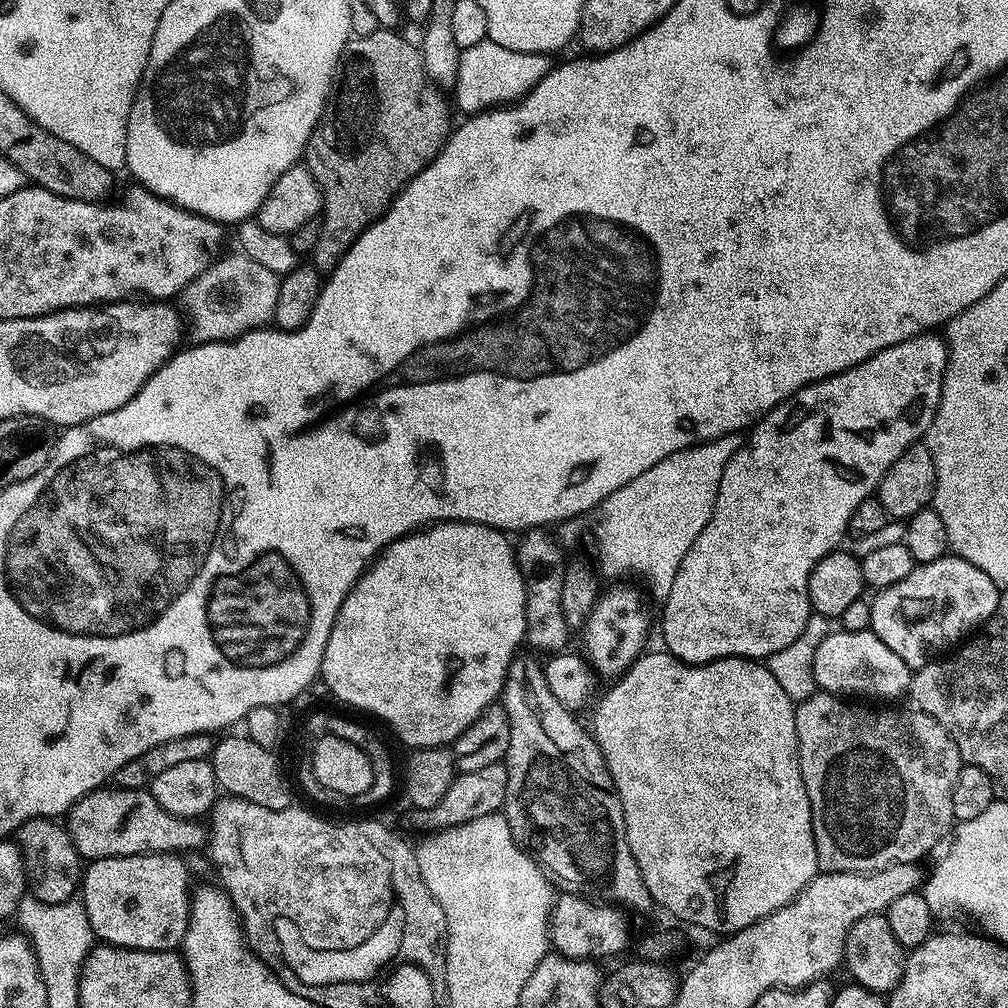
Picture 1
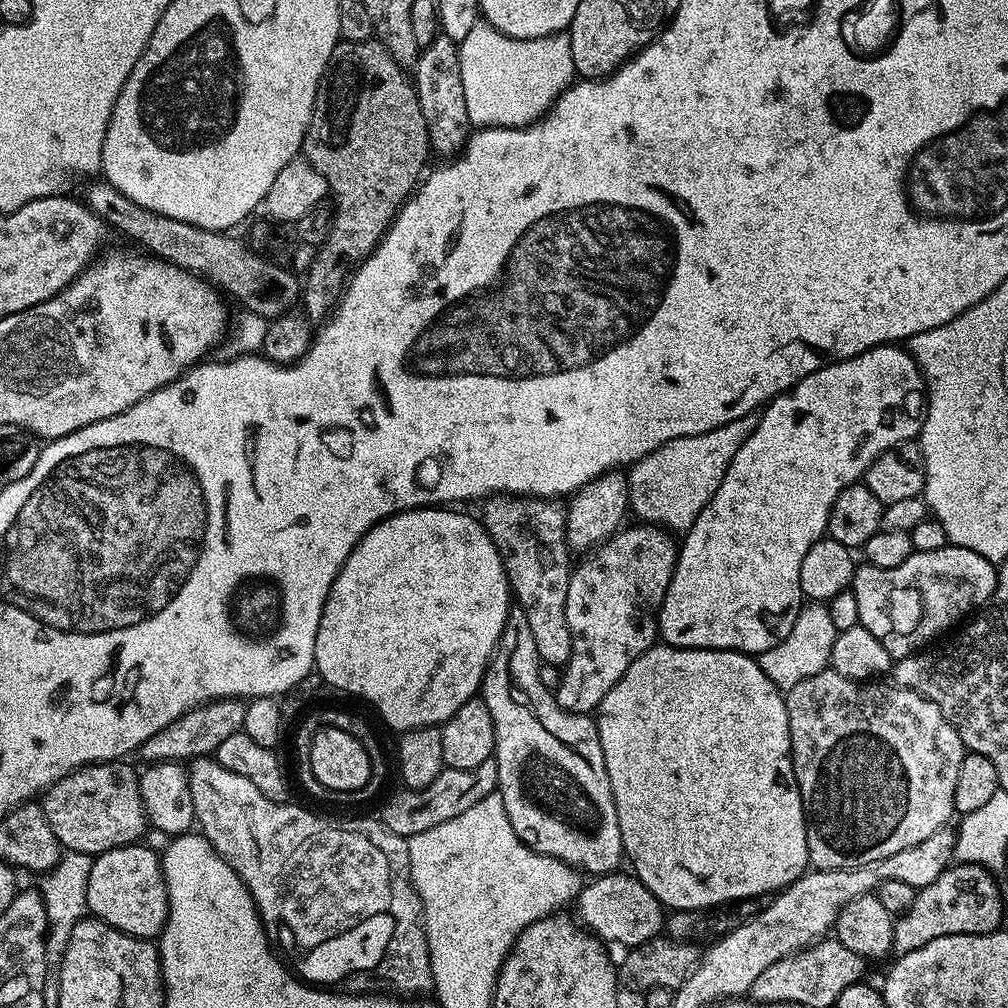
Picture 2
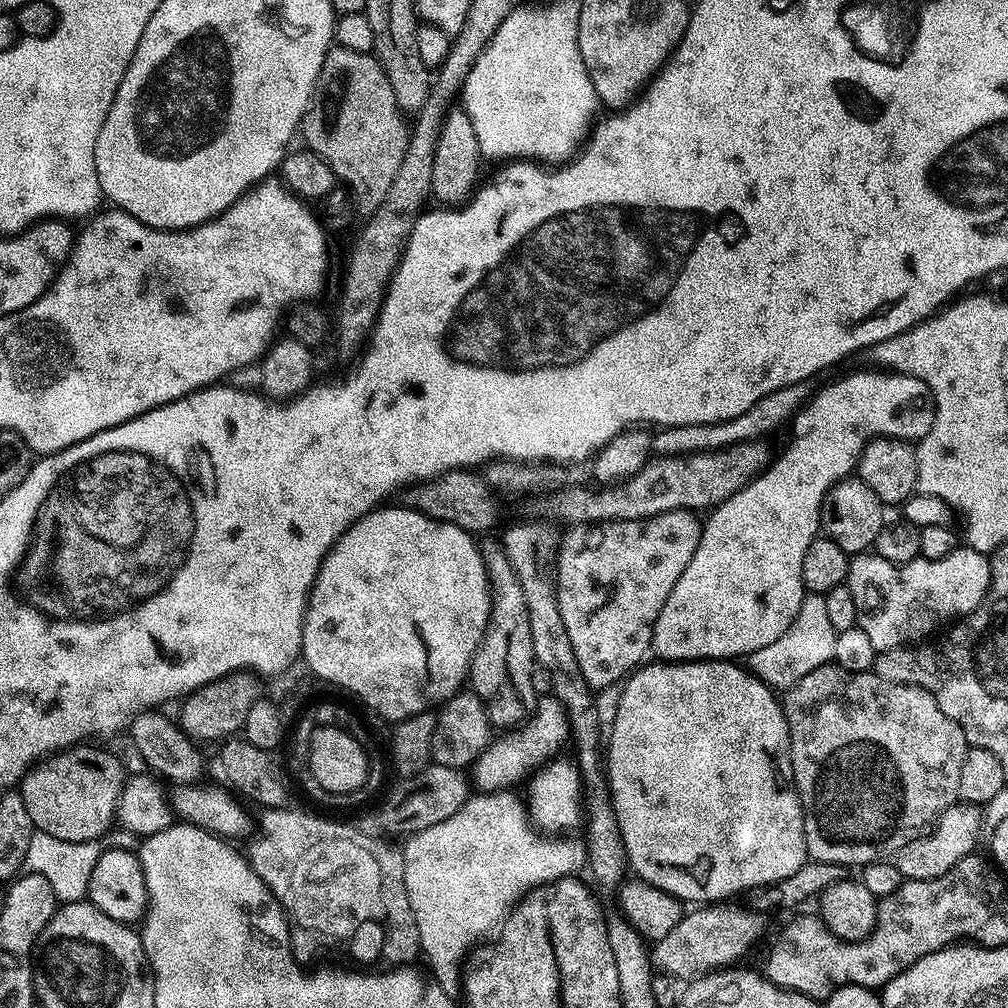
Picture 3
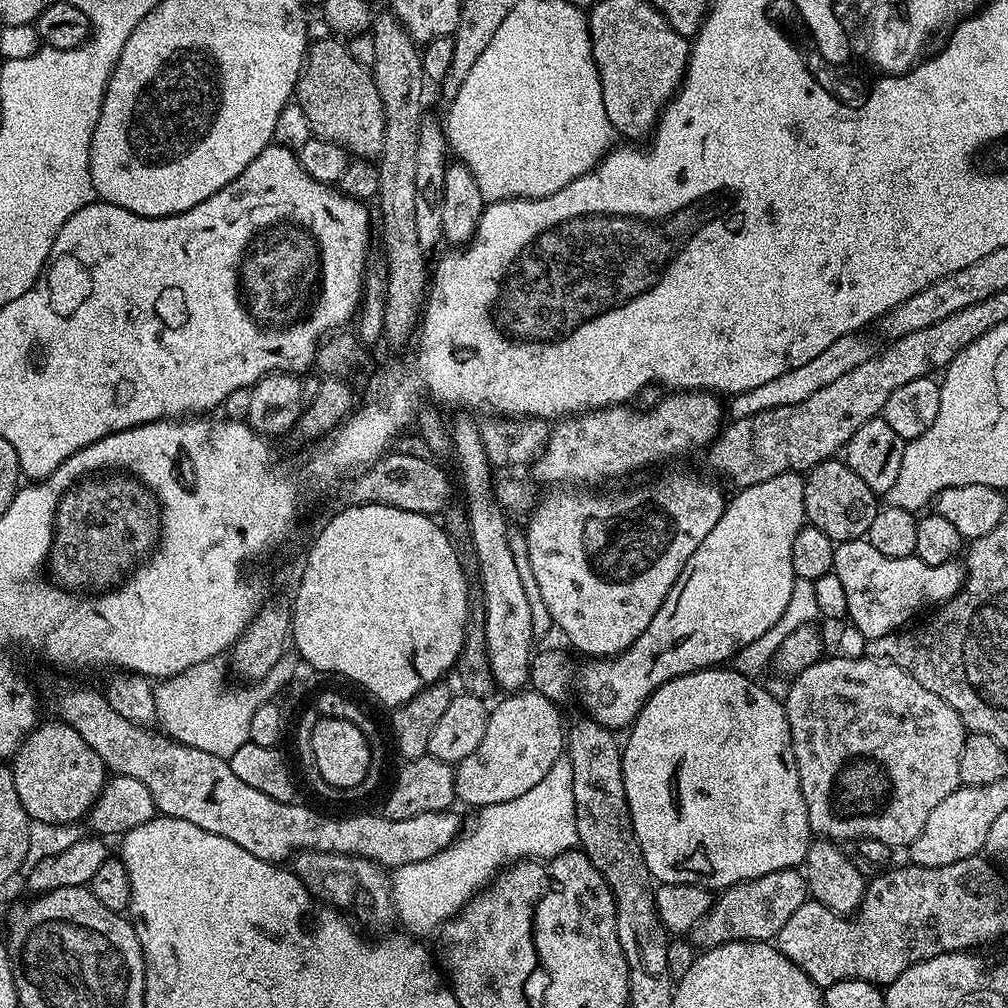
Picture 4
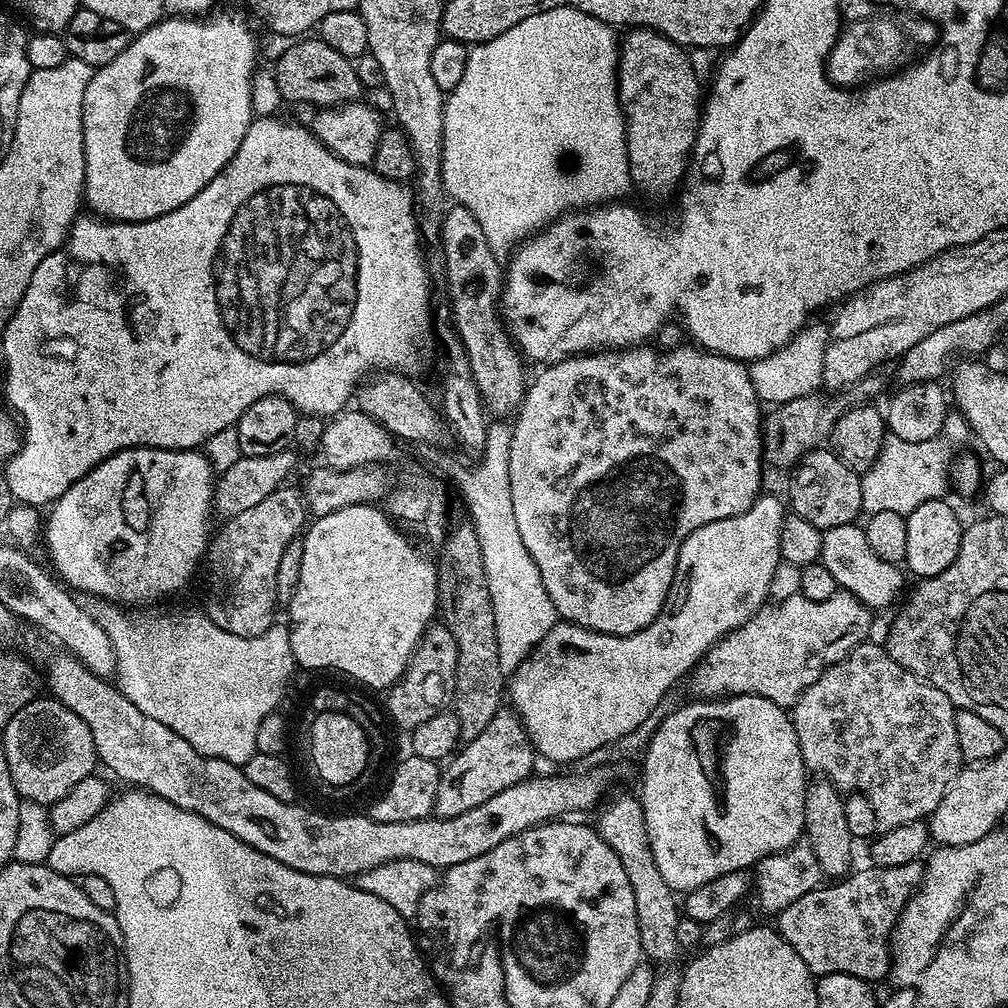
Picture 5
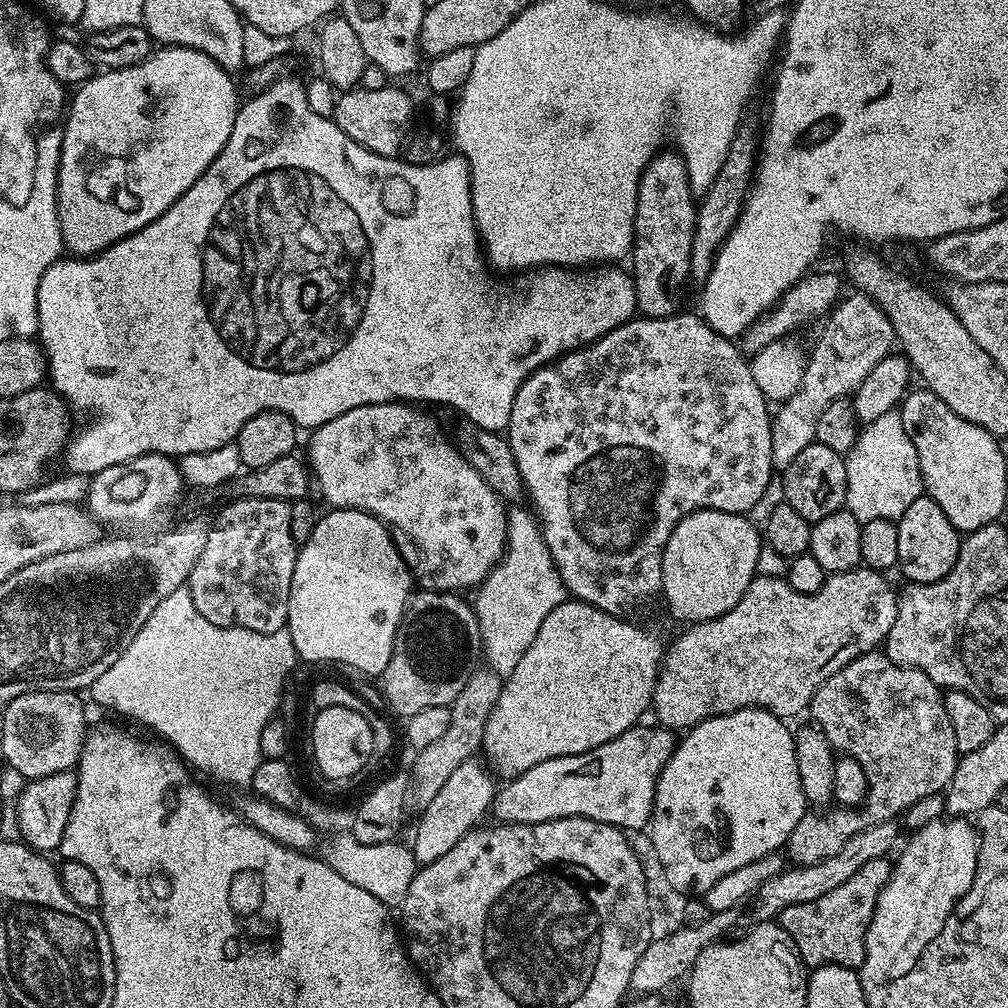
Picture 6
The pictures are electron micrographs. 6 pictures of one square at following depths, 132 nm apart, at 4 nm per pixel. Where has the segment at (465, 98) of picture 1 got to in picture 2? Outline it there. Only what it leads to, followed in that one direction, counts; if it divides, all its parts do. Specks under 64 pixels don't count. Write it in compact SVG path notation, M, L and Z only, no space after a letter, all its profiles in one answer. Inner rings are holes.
M481 22L466 34L466 38L459 41L460 65L462 66L462 91L466 94L466 114L468 115L469 125L481 128L527 128L529 124L535 124L541 116L545 115L555 104L558 97L573 83L577 75L574 66L574 54L570 54L570 38L566 34L557 34L554 36L543 36L542 38L530 38L529 40L519 40L513 36L507 36L498 31L493 24Z

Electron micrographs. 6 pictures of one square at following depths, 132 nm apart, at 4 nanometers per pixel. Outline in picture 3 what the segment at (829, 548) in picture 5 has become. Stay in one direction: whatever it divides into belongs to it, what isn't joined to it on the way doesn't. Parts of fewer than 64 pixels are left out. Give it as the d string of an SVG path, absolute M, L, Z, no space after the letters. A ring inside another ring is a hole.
M957 546L946 558L917 558L905 564L891 564L875 554L853 555L848 561L846 583L858 605L856 627L870 637L877 653L882 653L927 641L935 628L943 629L970 615L988 595L991 581L989 557Z

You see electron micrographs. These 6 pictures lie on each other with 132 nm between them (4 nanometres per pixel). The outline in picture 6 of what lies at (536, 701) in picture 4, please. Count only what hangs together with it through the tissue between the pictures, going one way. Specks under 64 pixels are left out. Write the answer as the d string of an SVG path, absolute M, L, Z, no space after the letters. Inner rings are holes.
M475 759L467 760L450 779L434 794L434 802L430 802L419 813L420 821L416 824L416 837L410 840L410 847L417 865L423 866L442 858L446 850L450 850L461 838L473 831L478 821L489 811L492 801L495 799L496 785L487 767Z

